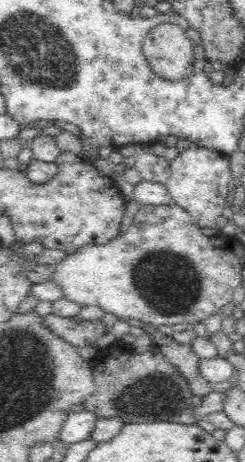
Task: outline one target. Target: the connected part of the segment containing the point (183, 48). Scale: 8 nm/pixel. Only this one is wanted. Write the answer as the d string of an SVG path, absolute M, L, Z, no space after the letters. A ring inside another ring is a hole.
M169 23L154 26L142 42L151 70L165 80L186 77L194 67L194 48L183 28Z

